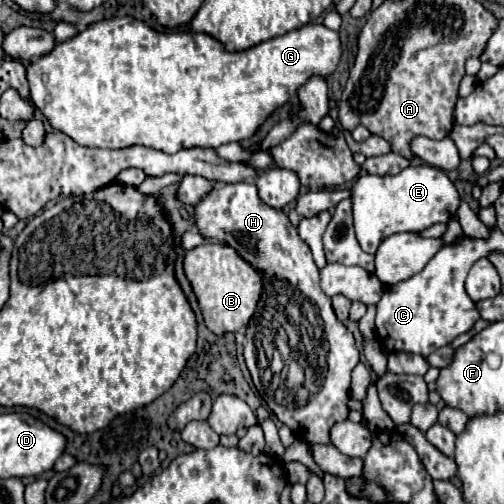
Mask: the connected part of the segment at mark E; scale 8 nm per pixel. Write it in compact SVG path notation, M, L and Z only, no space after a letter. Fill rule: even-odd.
M410 165L396 175L370 175L362 173L350 185L350 201L354 213L354 227L360 247L366 253L376 253L378 245L394 233L420 233L434 223L446 223L456 215L460 205L460 195L454 183L446 177L442 169L430 165Z

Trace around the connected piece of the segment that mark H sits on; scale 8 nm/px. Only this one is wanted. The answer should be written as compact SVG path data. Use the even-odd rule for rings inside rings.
M250 181L232 185L216 183L216 187L196 205L196 227L204 239L234 247L240 257L244 257L264 277L264 291L258 301L258 309L248 323L244 343L244 359L262 399L274 411L274 415L292 429L294 437L306 443L330 445L330 427L348 417L346 403L350 397L350 373L358 363L358 349L352 333L336 319L330 297L326 297L320 289L318 267L312 259L310 247L298 237L298 231L288 221L288 215L268 207L258 197L256 185ZM268 309L282 309L288 319L288 335L302 339L302 359L306 361L302 369L306 373L306 381L300 389L300 401L286 401L286 405L280 405L274 401L274 397L266 395L258 375L258 365L254 363L258 353L254 339L264 335L262 325L264 313L270 313Z

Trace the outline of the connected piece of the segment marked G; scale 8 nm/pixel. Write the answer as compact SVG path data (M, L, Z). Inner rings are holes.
M114 17L108 21L98 21L92 23L88 29L84 29L82 33L78 33L74 39L68 39L60 45L54 47L54 51L50 55L44 55L36 61L32 61L28 65L28 83L30 83L30 99L34 101L34 105L38 107L38 111L50 121L50 125L56 131L66 133L68 137L72 137L78 145L82 147L100 147L100 149L124 149L130 145L144 145L144 147L152 147L152 149L160 149L164 153L176 153L180 149L188 149L188 147L220 147L224 143L232 143L232 141L242 141L252 137L260 125L282 105L288 103L288 99L298 91L300 85L304 85L312 75L328 79L342 57L342 47L340 47L340 35L338 31L332 31L328 27L324 27L322 23L306 23L286 35L268 39L256 47L250 47L246 51L236 51L230 53L224 49L224 45L214 39L212 35L206 33L188 33L188 31L174 31L174 33L160 33L154 31L152 27L148 27L144 21L138 21L134 17Z

